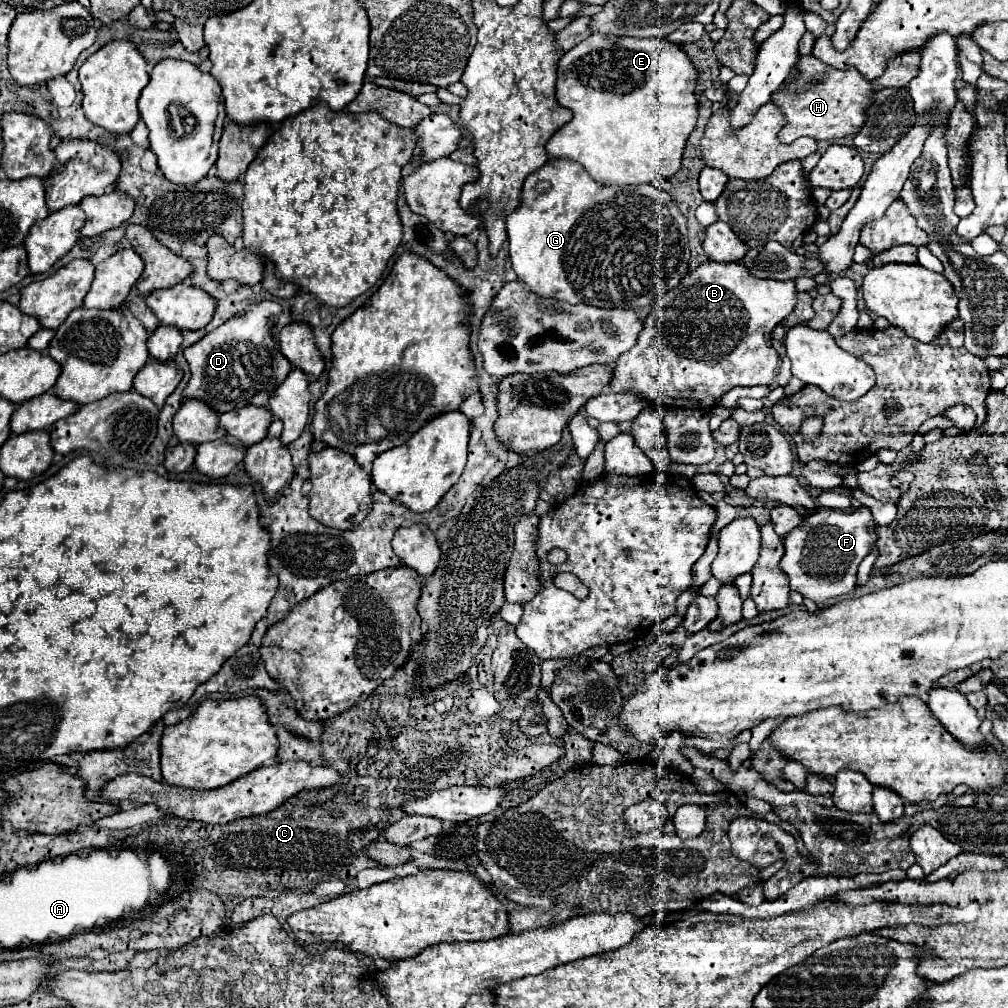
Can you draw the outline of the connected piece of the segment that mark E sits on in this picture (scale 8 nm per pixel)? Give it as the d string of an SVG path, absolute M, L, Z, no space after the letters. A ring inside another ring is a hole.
M592 34L584 42L580 42L576 48L568 50L560 62L558 62L558 82L556 82L556 98L562 106L570 108L574 112L574 118L564 124L548 142L546 150L552 158L570 158L580 162L592 178L596 178L600 184L618 184L618 186L630 186L630 184L644 184L654 182L658 178L672 178L680 170L682 152L686 146L688 136L692 134L696 122L698 122L698 98L694 94L698 80L698 70L694 62L688 58L688 54L682 50L682 46L668 42L666 38L618 38L618 36L606 36L606 34Z

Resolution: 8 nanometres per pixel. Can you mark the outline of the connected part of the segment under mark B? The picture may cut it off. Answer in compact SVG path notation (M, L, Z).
M702 262L696 270L680 280L680 286L676 286L676 290L670 290L656 302L656 330L652 330L652 336L648 338L642 338L640 334L636 346L618 358L616 374L610 384L612 392L624 394L628 390L634 390L660 408L694 410L692 400L718 400L728 390L738 386L772 384L778 368L778 352L772 346L770 334L776 324L780 324L794 310L796 296L798 292L794 288L794 280L762 280L748 274L748 270L736 262Z

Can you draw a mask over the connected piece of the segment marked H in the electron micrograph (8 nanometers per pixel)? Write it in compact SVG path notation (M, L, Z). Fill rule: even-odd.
M814 56L798 58L798 68L802 70L800 78L794 82L784 82L784 86L772 94L788 124L780 130L780 140L784 144L792 144L800 136L808 136L814 140L838 140L846 136L856 136L858 130L866 122L866 110L874 102L874 88L856 68L836 70L820 64ZM824 74L824 82L812 84L810 78Z

